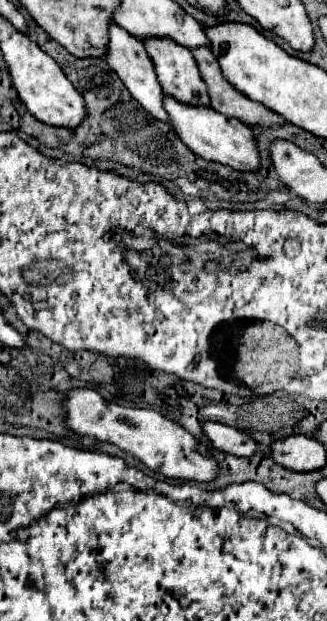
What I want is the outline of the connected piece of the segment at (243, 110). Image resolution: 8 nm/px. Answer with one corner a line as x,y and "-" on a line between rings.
199,47
193,49
193,55
201,67
201,77
205,79
209,87
209,95
213,99
213,109
227,115
227,117
237,117
243,123
251,127
277,127
285,125
287,119
281,115
269,111
257,101
251,101
245,97
241,91
237,91
221,73
221,67
217,63
217,57
213,55
211,49

